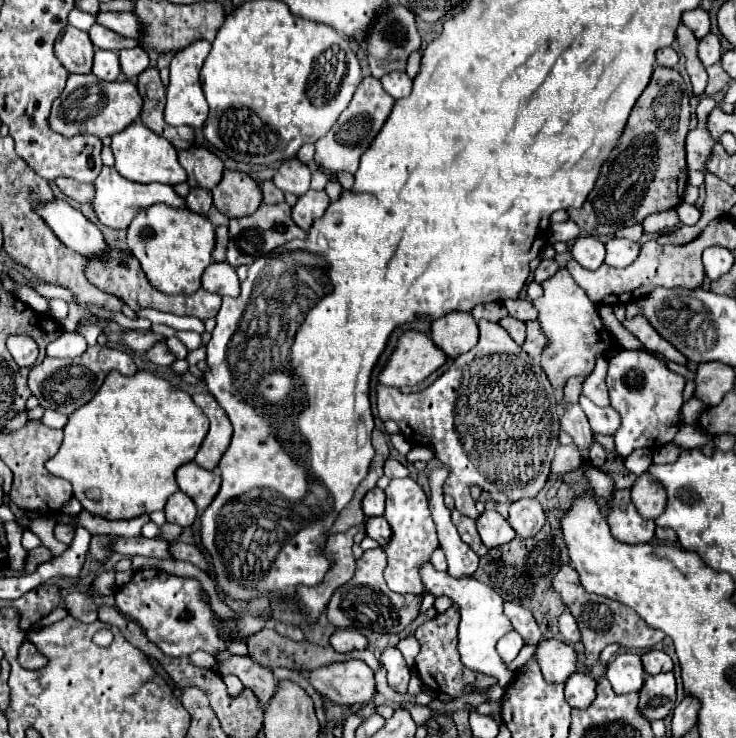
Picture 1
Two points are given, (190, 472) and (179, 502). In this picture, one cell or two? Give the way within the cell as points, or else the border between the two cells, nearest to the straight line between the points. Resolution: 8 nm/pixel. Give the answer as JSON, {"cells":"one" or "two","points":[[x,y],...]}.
{"cells":"two","points":[[179,490],[183,491],[185,495],[188,495],[193,500],[193,503],[195,503],[195,505],[197,506],[199,513]]}

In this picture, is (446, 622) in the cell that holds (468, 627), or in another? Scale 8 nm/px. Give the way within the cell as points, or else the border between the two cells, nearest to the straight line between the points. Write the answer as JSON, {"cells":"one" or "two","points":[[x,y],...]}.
{"cells":"two","points":[[454,604],[460,609],[457,649],[461,661],[469,669],[490,675],[497,679],[498,682]]}

